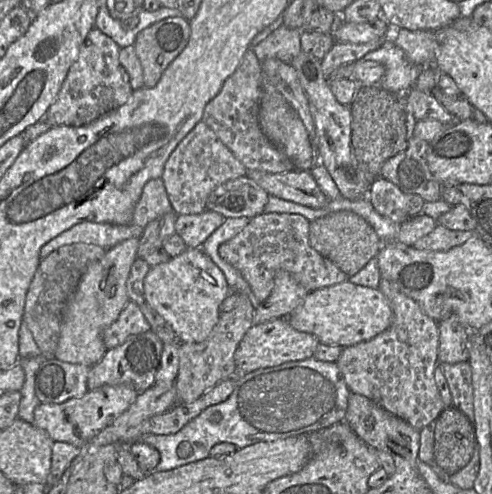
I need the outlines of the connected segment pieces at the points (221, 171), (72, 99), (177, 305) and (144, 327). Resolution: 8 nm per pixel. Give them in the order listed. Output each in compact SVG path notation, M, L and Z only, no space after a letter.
M199 121L170 154L160 179L173 212L177 215L189 215L205 211L206 200L217 186L245 176L247 171L214 132Z
M99 29L90 30L43 120L51 127L84 126L126 103L133 90L119 62L119 51L119 46Z
M187 248L167 262L150 267L144 278L145 302L170 324L180 343L198 343L209 336L221 315L220 305L229 293L225 275L201 248Z
M130 301L125 305L119 317L103 332L103 342L107 350L122 345L130 336L150 330L140 306Z

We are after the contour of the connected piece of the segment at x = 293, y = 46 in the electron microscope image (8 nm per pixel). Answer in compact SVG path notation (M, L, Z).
M281 26L250 49L260 63L266 59L277 59L284 63L290 63L301 53L300 36L301 30Z

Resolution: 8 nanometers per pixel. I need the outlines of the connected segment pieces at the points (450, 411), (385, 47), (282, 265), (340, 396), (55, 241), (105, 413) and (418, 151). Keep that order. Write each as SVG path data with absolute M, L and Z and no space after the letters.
M446 407L435 421L434 459L447 475L465 467L476 448L472 421L456 407Z
M388 38L377 50L369 52L363 59L383 64L385 75L380 85L391 93L401 95L413 87L427 67L412 63L405 52Z
M261 213L232 239L223 243L218 253L223 260L237 269L250 286L255 302L269 297L277 271L289 272L309 293L317 289L349 280L332 261L312 248L309 242L310 222L299 214Z
M316 358L291 361L278 366L257 369L247 374L238 374L235 380L234 390L225 401L207 407L177 433L148 434L139 440L159 451L160 461L154 471L167 471L205 459L209 456L210 449L221 442L232 443L238 449L242 449L257 442L275 441L303 433L312 433L345 420L351 392L336 362L325 362Z
M84 221L72 226L42 246L40 257L43 259L59 247L74 243L95 244L108 250L124 240L140 238L142 232L143 228L133 224L117 225Z
M103 385L95 390L88 390L82 397L71 398L60 404L39 404L34 410L32 424L44 430L53 441L67 442L80 449L126 411L138 395L139 393L130 385Z
M411 134L407 148L383 164L380 177L405 193L421 196L425 202L442 199L442 185L434 178L427 163L428 146L429 142Z

